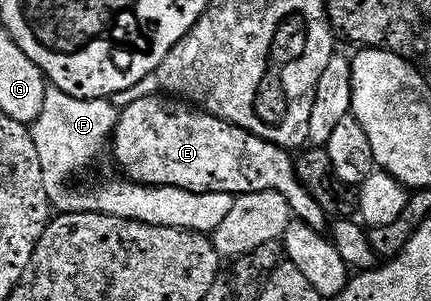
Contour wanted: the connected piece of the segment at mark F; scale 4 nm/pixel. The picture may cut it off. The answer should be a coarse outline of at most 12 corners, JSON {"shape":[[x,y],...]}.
{"shape":[[49,87],[30,125],[53,209],[211,234],[235,196],[119,178],[71,192],[118,108]]}

